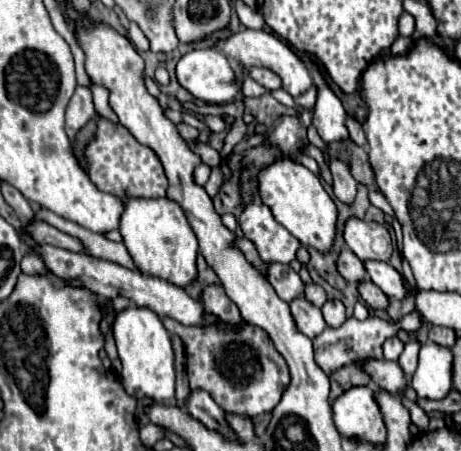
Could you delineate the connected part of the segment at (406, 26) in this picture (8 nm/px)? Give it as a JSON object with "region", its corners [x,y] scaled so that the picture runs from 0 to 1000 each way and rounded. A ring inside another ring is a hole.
{"region":[[[874,27],[866,40],[866,75],[887,84],[900,71],[900,40],[887,27]]]}

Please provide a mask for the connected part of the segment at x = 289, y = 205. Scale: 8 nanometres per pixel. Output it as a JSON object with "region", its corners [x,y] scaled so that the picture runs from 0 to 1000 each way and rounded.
{"region":[[[605,355],[562,381],[566,443],[592,466],[592,479],[614,497],[653,541],[714,563],[731,514],[731,457],[696,412],[692,395],[657,364],[636,355]]]}

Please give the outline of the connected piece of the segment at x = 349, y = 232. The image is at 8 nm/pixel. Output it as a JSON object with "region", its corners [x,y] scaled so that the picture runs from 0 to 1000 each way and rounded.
{"region":[[[757,483],[748,501],[748,537],[753,545],[792,581],[792,576],[826,576],[844,581],[852,563],[852,541],[844,510],[818,492]]]}

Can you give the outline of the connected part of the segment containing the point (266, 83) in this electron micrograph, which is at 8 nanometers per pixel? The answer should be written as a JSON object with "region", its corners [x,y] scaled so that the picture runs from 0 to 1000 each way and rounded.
{"region":[[[544,151],[544,169],[549,169],[553,182],[562,182],[562,186],[566,186],[570,195],[579,195],[584,204],[610,195],[610,173],[605,173],[597,160],[579,155],[579,151]]]}

